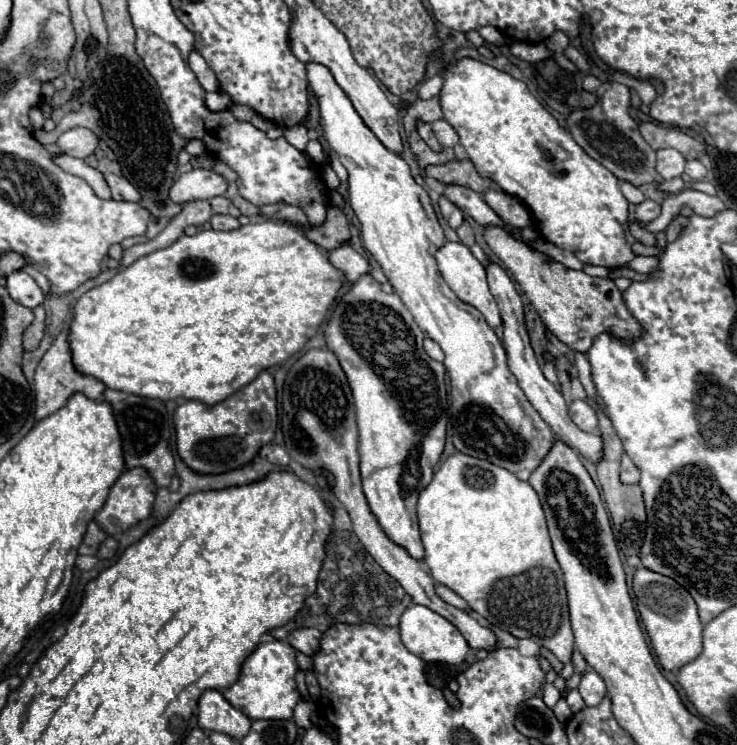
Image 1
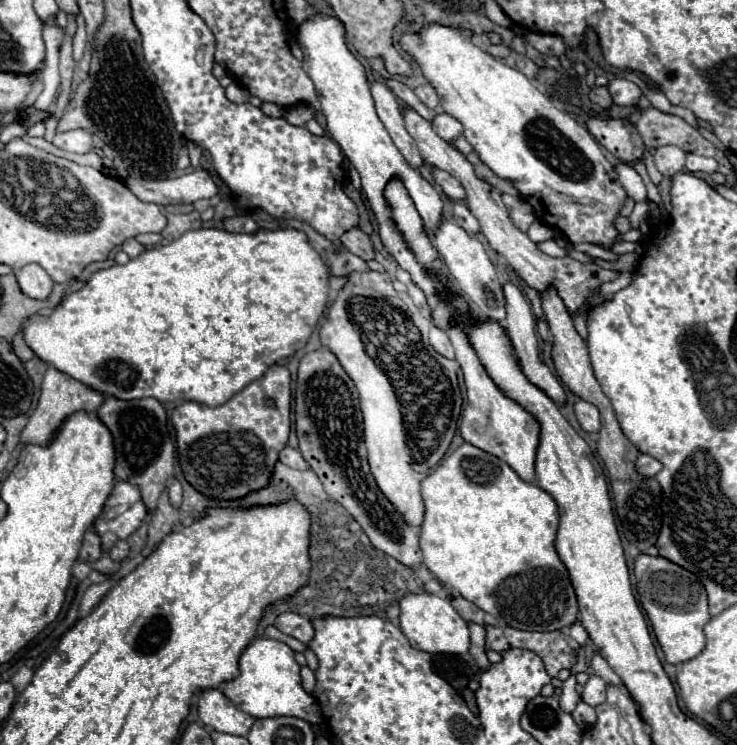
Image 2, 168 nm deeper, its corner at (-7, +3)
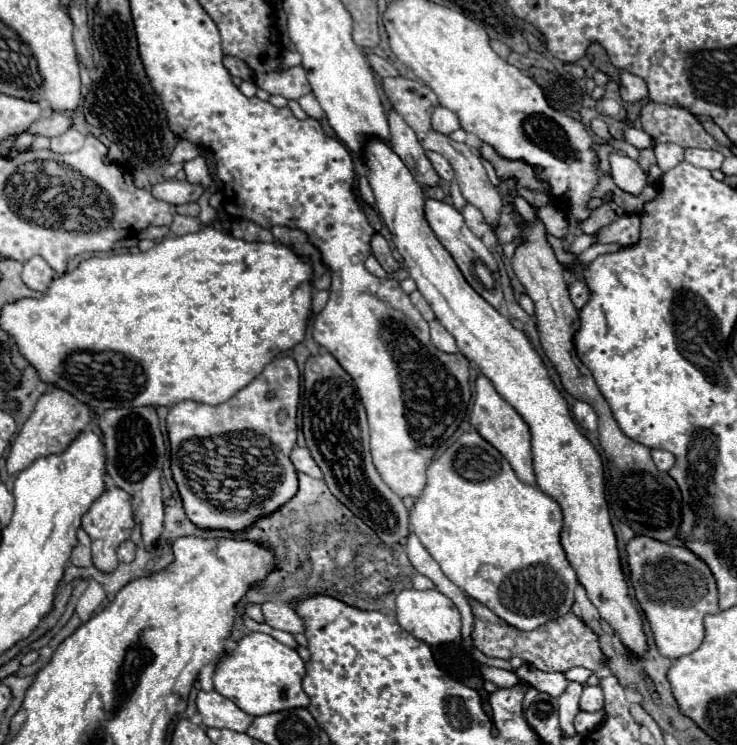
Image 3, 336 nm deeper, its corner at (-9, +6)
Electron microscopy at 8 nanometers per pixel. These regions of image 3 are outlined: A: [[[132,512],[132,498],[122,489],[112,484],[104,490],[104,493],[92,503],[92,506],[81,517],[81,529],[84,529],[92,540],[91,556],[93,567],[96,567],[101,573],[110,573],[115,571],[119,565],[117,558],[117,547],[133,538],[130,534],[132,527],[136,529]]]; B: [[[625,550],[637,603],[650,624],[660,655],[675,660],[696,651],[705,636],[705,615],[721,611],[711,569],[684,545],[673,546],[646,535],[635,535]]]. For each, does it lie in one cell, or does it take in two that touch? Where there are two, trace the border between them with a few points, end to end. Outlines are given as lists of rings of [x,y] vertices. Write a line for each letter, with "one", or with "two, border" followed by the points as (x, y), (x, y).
A: one
B: one

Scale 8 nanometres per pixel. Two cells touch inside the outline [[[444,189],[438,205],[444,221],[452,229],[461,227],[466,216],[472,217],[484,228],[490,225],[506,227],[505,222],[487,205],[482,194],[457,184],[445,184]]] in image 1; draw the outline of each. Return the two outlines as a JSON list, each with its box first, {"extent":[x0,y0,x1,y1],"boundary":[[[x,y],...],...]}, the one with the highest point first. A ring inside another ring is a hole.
[{"extent":[442,184,506,228],"boundary":[[[445,184],[444,189],[442,195],[450,199],[451,203],[457,205],[465,217],[472,217],[477,224],[484,228],[490,225],[506,227],[505,222],[487,205],[482,194],[457,184]]]},{"extent":[438,196,466,230],"boundary":[[[441,196],[438,200],[438,205],[441,208],[441,215],[444,217],[444,221],[447,221],[446,224],[452,229],[457,230],[458,227],[462,226],[463,221],[466,219],[464,213],[451,203],[450,199],[447,199],[445,196]]]}]

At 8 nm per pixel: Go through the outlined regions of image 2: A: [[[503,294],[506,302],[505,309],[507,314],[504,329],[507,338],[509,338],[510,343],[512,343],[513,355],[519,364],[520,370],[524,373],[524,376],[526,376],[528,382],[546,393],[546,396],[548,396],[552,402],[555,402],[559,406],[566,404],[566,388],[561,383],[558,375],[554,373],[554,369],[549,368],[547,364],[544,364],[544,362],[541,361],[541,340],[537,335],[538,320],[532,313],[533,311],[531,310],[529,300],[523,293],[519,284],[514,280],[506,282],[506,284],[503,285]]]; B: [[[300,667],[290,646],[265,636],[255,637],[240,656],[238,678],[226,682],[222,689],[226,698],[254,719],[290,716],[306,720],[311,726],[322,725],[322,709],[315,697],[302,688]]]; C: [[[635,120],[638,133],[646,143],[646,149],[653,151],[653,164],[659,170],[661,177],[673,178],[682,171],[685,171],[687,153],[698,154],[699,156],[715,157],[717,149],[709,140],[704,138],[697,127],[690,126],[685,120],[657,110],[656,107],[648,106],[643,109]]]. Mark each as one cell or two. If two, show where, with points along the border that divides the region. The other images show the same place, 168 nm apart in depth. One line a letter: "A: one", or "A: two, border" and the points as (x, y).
A: one
B: one
C: two, border (652, 150), (655, 147), (672, 144), (681, 147), (687, 152)

